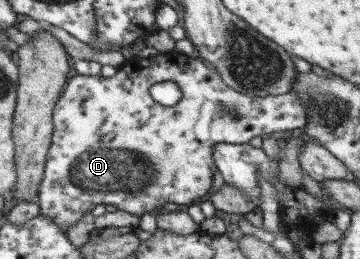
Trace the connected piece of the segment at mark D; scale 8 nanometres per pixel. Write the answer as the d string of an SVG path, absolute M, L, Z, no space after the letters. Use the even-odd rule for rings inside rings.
M170 51L159 55L155 59L138 58L134 55L129 57L116 68L116 72L111 77L85 76L75 74L67 79L62 95L55 101L52 113L51 122L53 123L53 130L51 133L51 142L47 149L45 157L45 164L43 169L43 176L40 185L37 187L37 195L35 197L39 214L44 217L49 217L60 229L68 229L74 223L80 221L80 217L84 213L90 212L95 205L113 205L117 210L124 210L126 213L131 213L137 216L149 213L156 207L162 207L163 203L170 201L176 203L180 208L188 204L197 203L198 197L210 193L210 180L212 179L212 148L216 144L246 144L252 137L263 136L264 134L271 134L273 131L293 131L298 132L305 124L305 107L301 99L293 91L286 92L280 95L271 95L266 97L252 97L251 95L244 95L238 93L234 89L230 89L218 75L214 68L208 68L201 61L191 59L189 56L179 54L175 51ZM160 81L173 81L179 87L182 97L180 101L172 107L164 107L156 103L148 94L148 87Z

